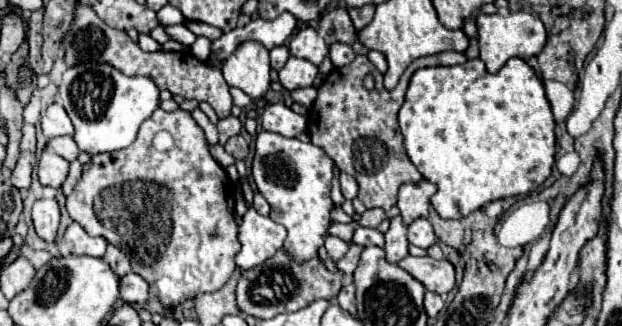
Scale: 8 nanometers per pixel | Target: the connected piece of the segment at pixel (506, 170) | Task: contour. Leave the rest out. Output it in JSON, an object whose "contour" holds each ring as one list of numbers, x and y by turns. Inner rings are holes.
{"contour":[[479,57,463,65,415,71,398,112,398,124,409,159,427,181,437,185,431,203,443,219,461,219,491,201,527,195,551,175,555,163,555,119,543,81,519,57,511,57,495,75,485,69]]}

